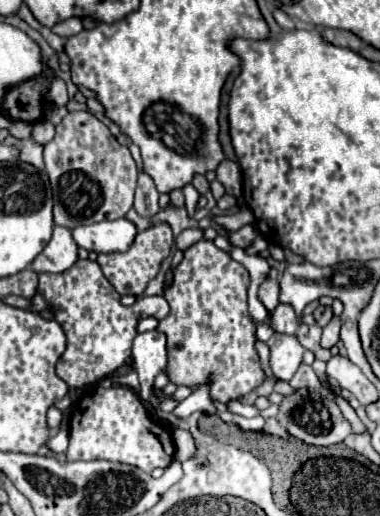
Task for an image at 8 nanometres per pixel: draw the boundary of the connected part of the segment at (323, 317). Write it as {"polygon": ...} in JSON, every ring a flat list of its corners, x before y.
{"polygon":[[319,305,319,307,313,311,313,317,315,317,315,321,317,321,319,327,325,327,325,325,331,321,333,311,331,311,331,307,323,307,323,305]]}

